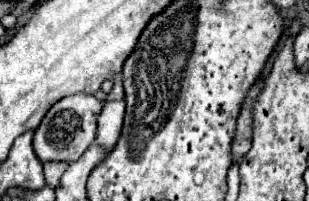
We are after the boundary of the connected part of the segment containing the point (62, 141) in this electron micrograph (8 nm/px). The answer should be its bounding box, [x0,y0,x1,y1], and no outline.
[34,94,102,162]

